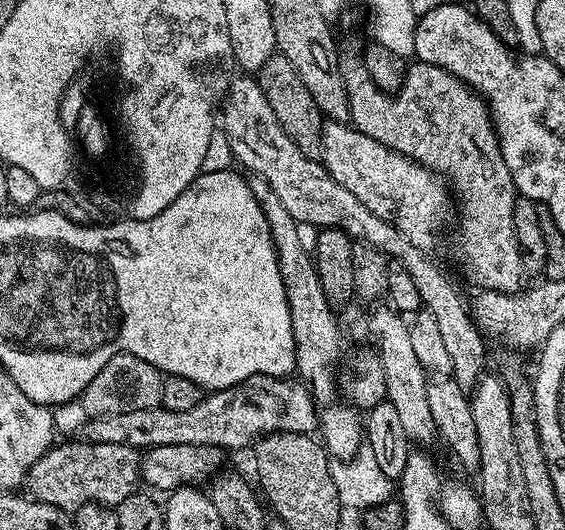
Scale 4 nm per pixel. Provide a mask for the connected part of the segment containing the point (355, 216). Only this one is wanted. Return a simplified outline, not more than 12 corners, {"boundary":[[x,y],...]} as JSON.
{"boundary":[[257,80],[220,102],[233,160],[299,226],[394,257],[470,391],[486,347],[427,250],[372,215],[278,126]]}

